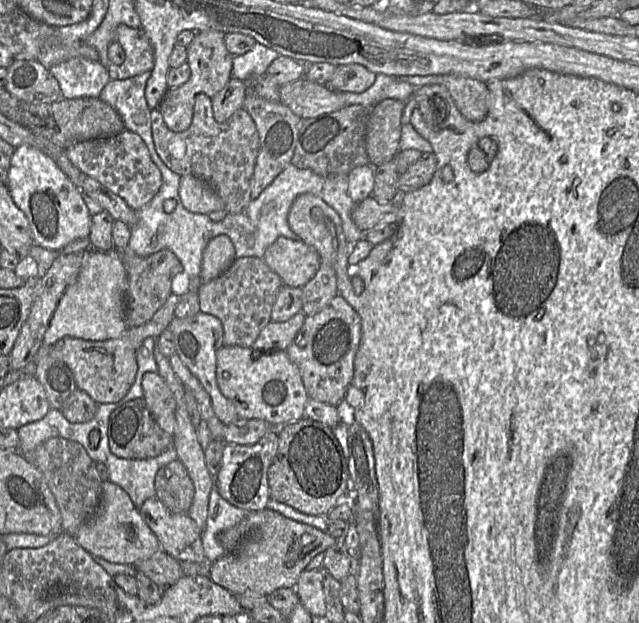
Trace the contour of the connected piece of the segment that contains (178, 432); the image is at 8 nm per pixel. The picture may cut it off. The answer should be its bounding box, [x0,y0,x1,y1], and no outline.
[154,340,214,532]

